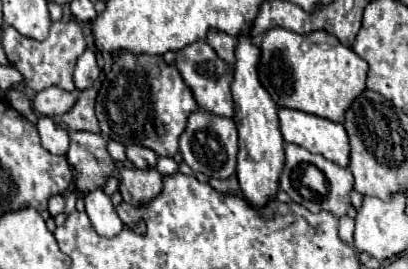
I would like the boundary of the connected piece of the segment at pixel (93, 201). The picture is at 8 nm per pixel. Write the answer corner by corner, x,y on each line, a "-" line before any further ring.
95,189
85,197
87,215
101,237
115,237
121,233
123,223
115,213
115,205
103,189

